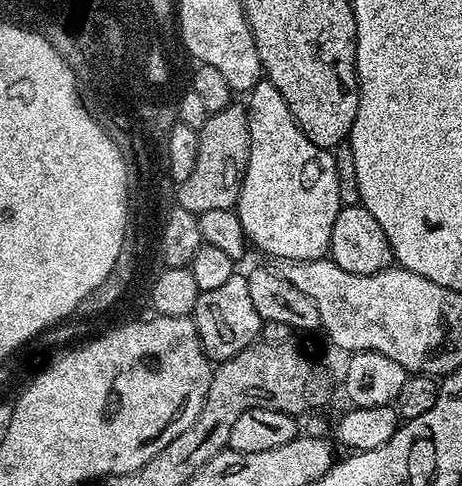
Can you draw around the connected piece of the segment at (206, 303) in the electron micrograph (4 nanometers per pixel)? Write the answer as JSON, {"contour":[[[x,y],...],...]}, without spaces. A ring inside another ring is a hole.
{"contour":[[[237,272],[217,288],[209,288],[200,293],[193,315],[195,333],[203,351],[212,360],[222,360],[237,356],[245,348],[256,345],[260,337],[263,317],[253,308],[249,297],[249,284],[242,273]]]}

